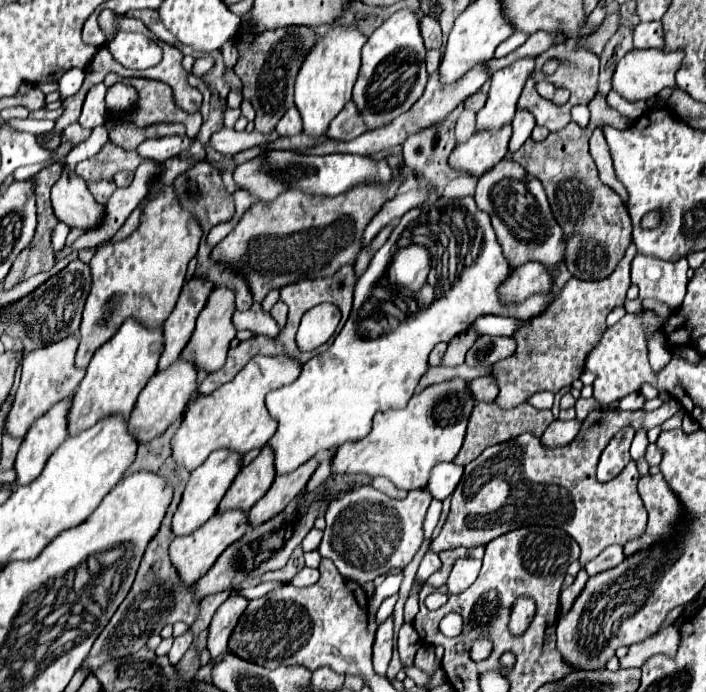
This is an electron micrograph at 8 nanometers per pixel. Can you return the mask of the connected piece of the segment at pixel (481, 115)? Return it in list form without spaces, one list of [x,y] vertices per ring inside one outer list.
[[[525,56],[491,76],[487,104],[477,112],[477,128],[499,128],[515,116],[515,106],[521,90],[535,70],[535,56]]]

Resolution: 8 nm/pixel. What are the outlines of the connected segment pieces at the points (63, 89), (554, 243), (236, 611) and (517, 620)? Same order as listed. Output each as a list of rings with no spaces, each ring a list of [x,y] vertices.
[[[69,70],[69,72],[65,72],[65,76],[59,80],[61,84],[59,84],[59,94],[61,94],[61,100],[65,100],[65,98],[69,98],[69,96],[73,96],[73,94],[77,94],[79,92],[79,88],[81,88],[81,84],[83,84],[83,80],[85,80],[85,72],[83,70]]]
[[[505,158],[479,178],[475,202],[483,212],[491,216],[491,224],[495,228],[497,240],[503,248],[503,256],[507,258],[509,266],[515,270],[527,262],[539,262],[547,268],[551,280],[555,282],[557,264],[565,260],[565,238],[563,228],[551,214],[547,196],[539,180],[527,174],[511,158]]]
[[[231,594],[227,602],[215,612],[211,626],[209,626],[209,638],[207,638],[207,650],[209,650],[211,660],[215,660],[221,652],[227,650],[229,636],[245,608],[247,608],[247,600]]]
[[[519,596],[519,600],[515,600],[513,608],[511,608],[511,616],[509,616],[509,634],[519,638],[523,636],[523,632],[529,628],[531,620],[535,616],[535,600],[531,596]]]

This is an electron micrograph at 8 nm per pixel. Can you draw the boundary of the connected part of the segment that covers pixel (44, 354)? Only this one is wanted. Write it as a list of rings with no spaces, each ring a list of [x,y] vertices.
[[[67,336],[65,340],[59,340],[47,348],[39,348],[23,356],[21,384],[19,384],[13,408],[9,412],[9,418],[7,418],[7,432],[11,436],[23,438],[39,416],[43,416],[55,402],[71,396],[77,390],[79,382],[85,376],[85,370],[75,366],[77,346],[79,346],[79,338]]]

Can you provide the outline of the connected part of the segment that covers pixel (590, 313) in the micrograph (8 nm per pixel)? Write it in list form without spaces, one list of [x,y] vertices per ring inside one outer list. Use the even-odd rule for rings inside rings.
[[[629,244],[623,260],[615,268],[615,272],[605,280],[583,282],[583,280],[571,278],[565,284],[565,288],[557,292],[555,302],[547,312],[543,312],[543,316],[537,316],[537,320],[521,322],[523,324],[521,330],[513,336],[517,342],[515,356],[495,364],[495,372],[493,372],[499,384],[499,396],[495,402],[501,408],[519,406],[529,396],[543,390],[555,394],[581,376],[587,354],[607,330],[607,324],[605,324],[607,314],[617,304],[625,302],[627,288],[631,286],[629,268],[635,254],[637,254],[635,244]]]

